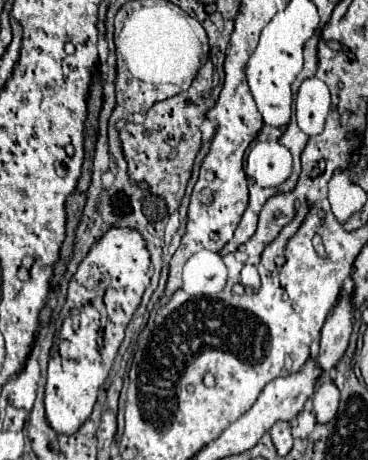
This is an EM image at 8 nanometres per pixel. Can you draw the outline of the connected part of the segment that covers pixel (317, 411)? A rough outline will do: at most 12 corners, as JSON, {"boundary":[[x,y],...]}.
{"boundary":[[322,380],[312,396],[312,414],[328,424],[338,410],[338,388]]}

